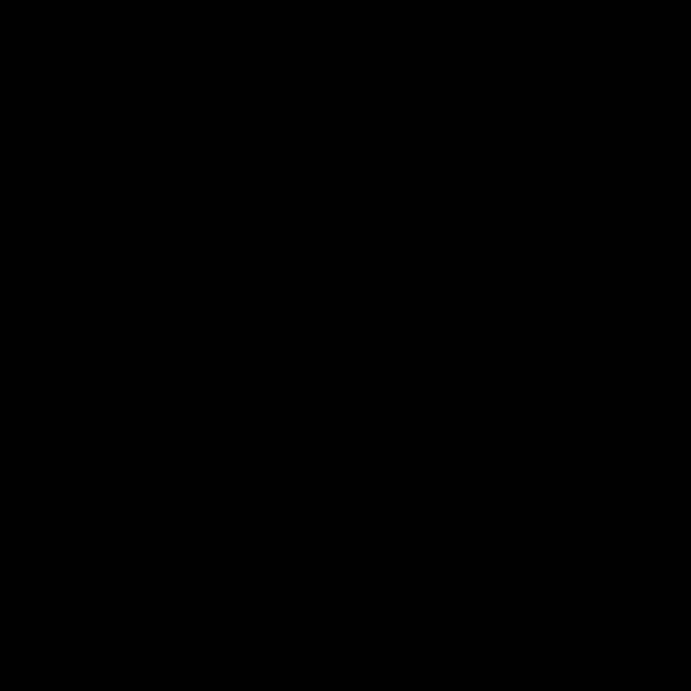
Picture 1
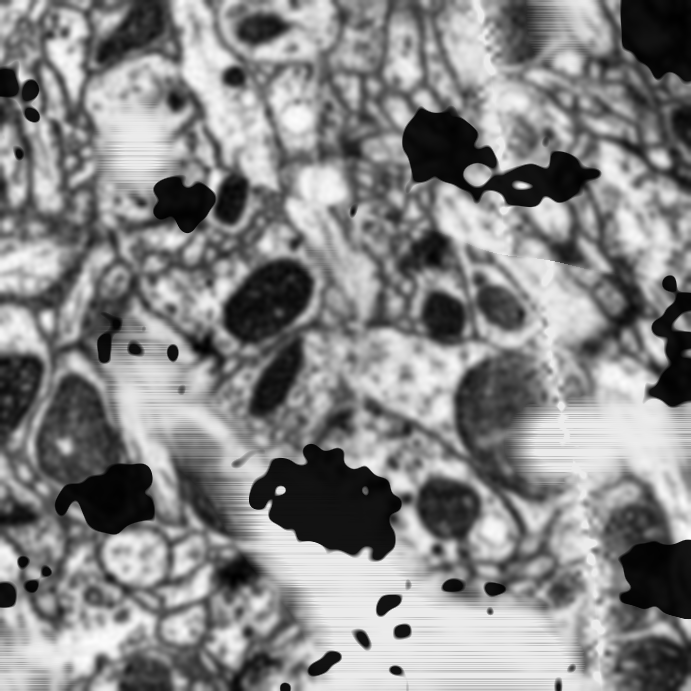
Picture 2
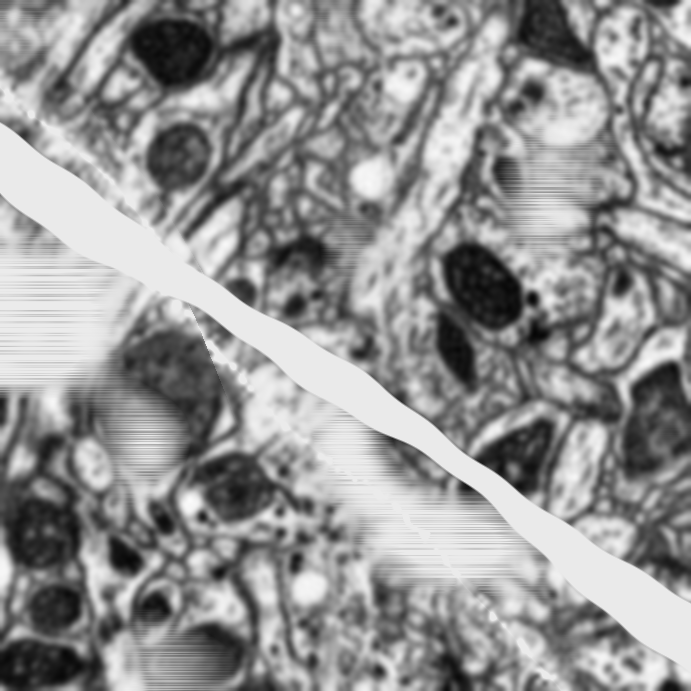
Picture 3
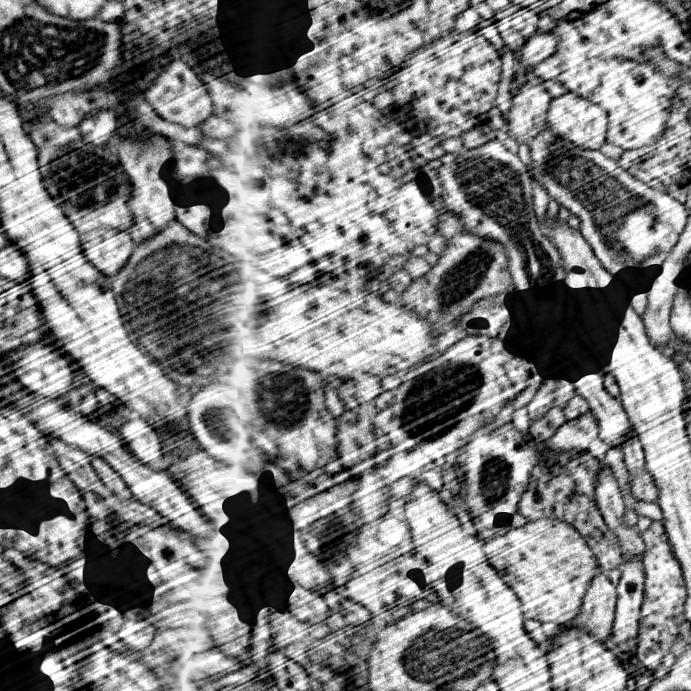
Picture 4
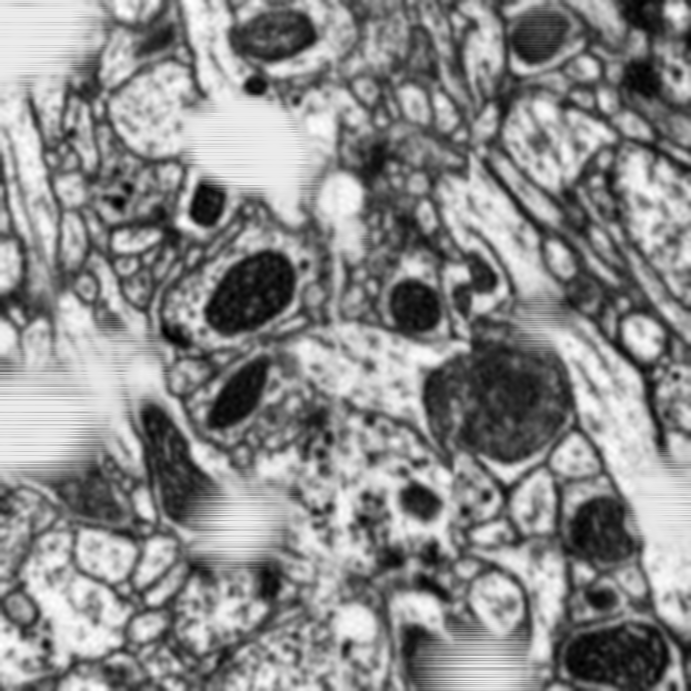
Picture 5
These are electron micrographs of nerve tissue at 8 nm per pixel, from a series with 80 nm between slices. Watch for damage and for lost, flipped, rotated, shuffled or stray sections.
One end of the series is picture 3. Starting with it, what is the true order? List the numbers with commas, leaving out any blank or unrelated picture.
3, 2, 5, 4

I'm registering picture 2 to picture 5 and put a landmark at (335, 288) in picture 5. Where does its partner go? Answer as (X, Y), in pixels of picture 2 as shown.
(359, 292)

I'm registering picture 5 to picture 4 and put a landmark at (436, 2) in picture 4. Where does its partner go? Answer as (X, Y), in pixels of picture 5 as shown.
(231, 686)

